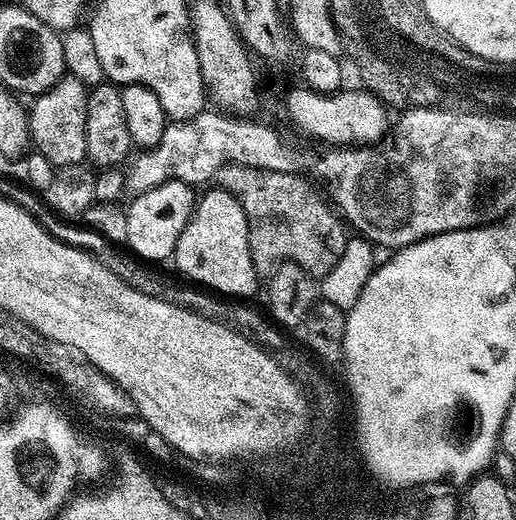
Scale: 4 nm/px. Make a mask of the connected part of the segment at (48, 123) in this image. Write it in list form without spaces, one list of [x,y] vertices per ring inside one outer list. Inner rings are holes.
[[[65,74],[50,89],[46,89],[42,94],[35,96],[31,100],[28,111],[28,133],[30,143],[33,148],[43,157],[49,159],[55,168],[62,165],[74,165],[83,163],[88,159],[86,149],[86,105],[88,104],[89,88],[85,87],[82,81],[78,81],[70,74]]]

